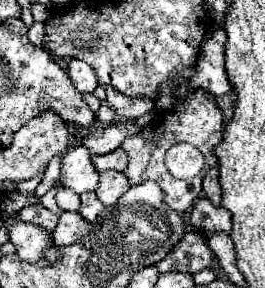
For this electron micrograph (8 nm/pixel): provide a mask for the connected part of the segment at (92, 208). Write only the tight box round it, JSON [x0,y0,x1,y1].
[78,192,104,222]

